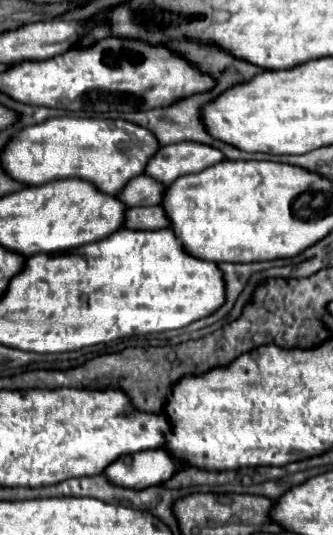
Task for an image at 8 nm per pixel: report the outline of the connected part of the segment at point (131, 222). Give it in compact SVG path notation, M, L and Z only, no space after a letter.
M162 205L132 207L126 213L124 227L128 229L164 229L164 227L170 227L170 219Z

